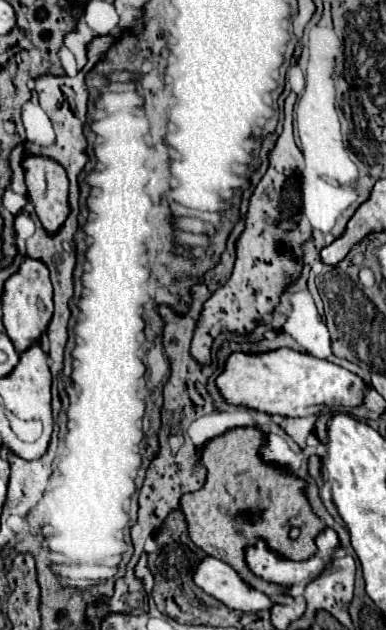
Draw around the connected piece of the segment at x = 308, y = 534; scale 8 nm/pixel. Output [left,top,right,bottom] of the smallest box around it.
[179,427,325,601]

